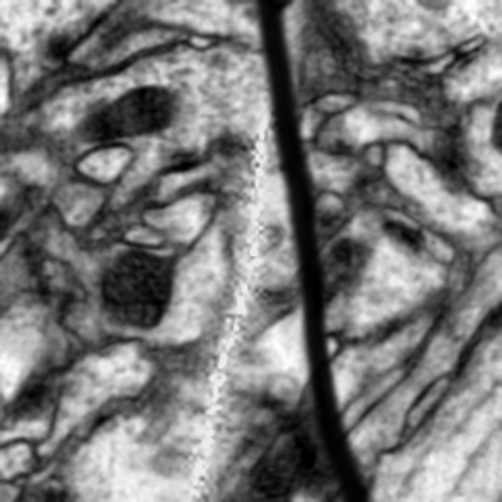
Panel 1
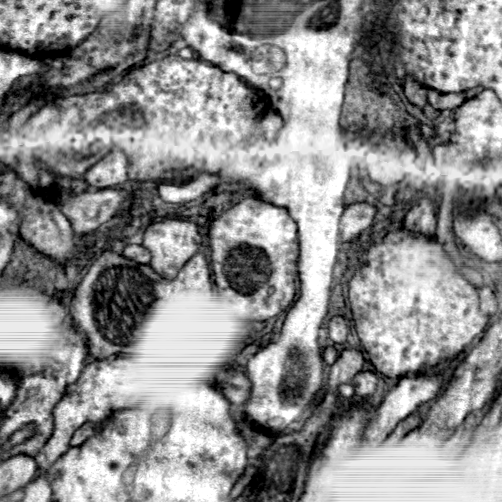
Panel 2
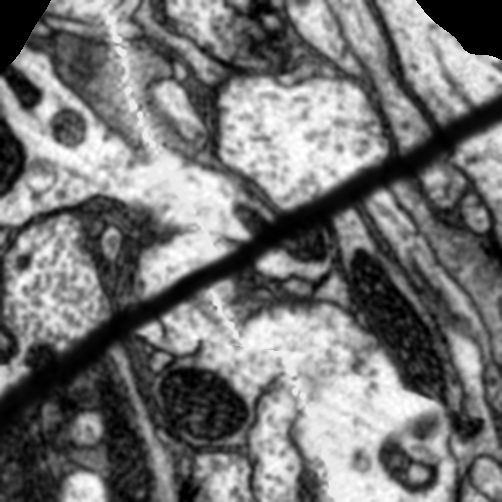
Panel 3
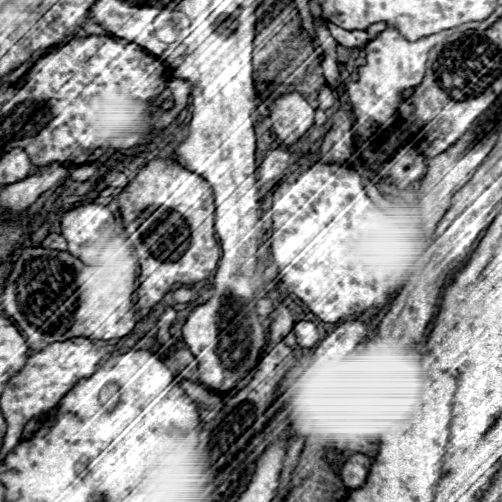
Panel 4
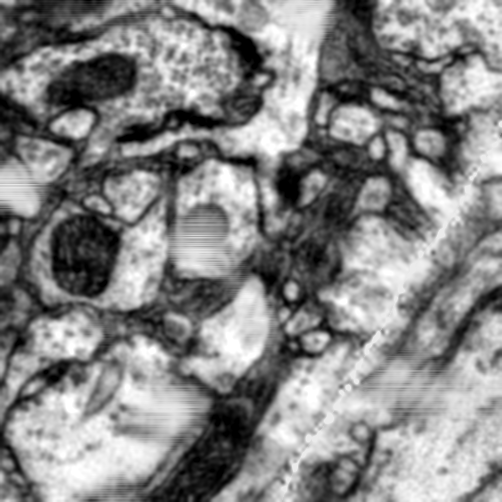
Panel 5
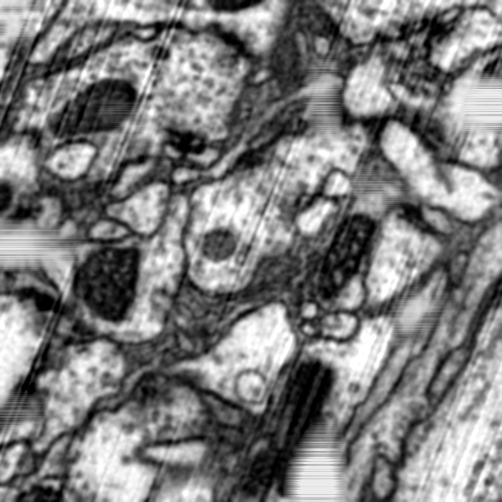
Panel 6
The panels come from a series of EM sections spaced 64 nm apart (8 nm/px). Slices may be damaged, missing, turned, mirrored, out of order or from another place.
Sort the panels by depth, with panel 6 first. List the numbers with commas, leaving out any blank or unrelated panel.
6, 1, 5, 2, 4, 3

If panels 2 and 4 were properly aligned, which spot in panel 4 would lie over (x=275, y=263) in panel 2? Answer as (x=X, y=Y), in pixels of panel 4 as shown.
(x=194, y=228)

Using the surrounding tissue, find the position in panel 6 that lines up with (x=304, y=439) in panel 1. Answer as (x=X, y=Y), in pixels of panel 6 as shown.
(x=275, y=436)

